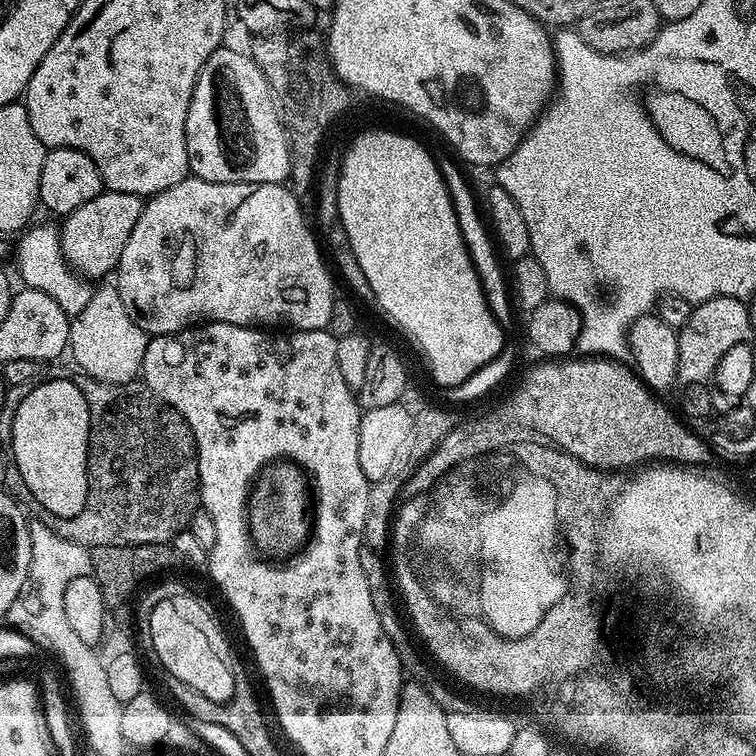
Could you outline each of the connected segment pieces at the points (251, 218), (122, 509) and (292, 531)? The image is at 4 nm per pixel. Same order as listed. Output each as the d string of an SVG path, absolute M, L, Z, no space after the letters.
M186 178L186 179L184 179L184 180L183 180L183 181L182 181L182 182L178 182L178 183L177 183L177 184L175 184L175 185L174 185L174 186L170 186L170 187L169 187L169 188L167 188L167 189L166 189L166 190L162 190L162 191L161 191L161 192L160 192L160 193L159 193L159 194L157 194L157 195L156 195L156 196L153 196L153 197L151 197L151 199L149 199L149 200L148 200L148 201L147 201L147 203L145 203L145 205L144 205L144 209L143 209L143 210L142 210L142 214L141 214L141 215L140 215L140 217L139 217L139 218L138 218L138 222L134 222L134 230L130 230L130 238L126 238L126 246L125 246L125 247L124 247L124 249L123 249L123 250L122 250L122 258L121 258L121 259L120 259L120 260L119 260L119 261L118 261L118 263L117 263L117 264L116 264L116 271L115 271L115 273L114 273L114 283L115 283L115 285L116 285L116 289L117 289L117 290L118 290L118 294L122 294L122 302L123 302L123 304L125 304L125 305L126 305L126 311L127 311L127 312L129 312L129 313L130 313L130 318L134 318L134 322L138 322L138 326L142 326L142 330L143 330L143 331L144 331L144 332L146 332L146 333L148 333L148 335L149 335L149 337L153 337L153 336L169 336L169 335L170 335L170 334L171 334L171 333L172 333L172 332L181 332L181 330L182 330L182 329L184 329L184 328L190 328L190 327L193 327L193 326L199 326L199 325L201 325L201 324L203 324L203 323L205 323L205 322L211 322L211 323L214 323L214 324L233 324L233 325L234 325L234 326L242 326L242 327L243 327L243 328L260 328L260 327L261 327L261 326L263 326L263 327L264 327L264 328L265 328L265 329L268 329L268 330L299 330L299 331L301 331L301 332L314 332L314 331L317 331L317 330L324 330L324 329L327 329L327 327L328 327L328 323L329 323L329 322L330 322L330 314L331 314L331 313L332 313L332 306L333 306L333 303L334 303L334 295L333 295L333 296L332 296L332 276L333 276L333 273L332 273L332 272L331 272L331 271L330 271L330 268L329 268L329 265L328 265L328 264L327 264L327 263L326 263L326 260L325 260L325 264L326 264L326 265L324 265L324 260L323 260L323 258L322 258L322 257L320 257L320 248L319 248L319 246L318 246L318 245L316 245L316 240L315 240L315 238L314 238L314 237L312 237L312 232L311 232L311 230L310 230L310 229L308 229L308 224L307 224L307 222L306 222L306 221L304 221L304 212L303 212L303 210L302 210L302 209L300 209L300 204L301 204L301 201L300 201L300 200L299 200L299 199L297 199L297 197L295 197L295 196L293 196L293 195L292 195L292 193L291 193L291 192L290 192L290 191L289 191L289 189L288 189L288 188L287 188L287 187L284 187L284 186L281 186L281 185L279 185L279 184L219 184L219 183L218 183L218 182L206 182L206 181L205 181L205 180L197 180L197 179L195 179L195 178Z
M83 374L77 375L75 381L86 398L86 406L90 414L90 426L88 427L88 493L86 494L86 506L82 506L79 517L71 520L57 519L52 524L54 534L58 534L58 538L66 538L66 542L74 542L89 550L98 546L114 546L115 544L168 544L179 532L187 529L190 518L196 513L197 508L201 507L196 439L192 436L190 426L184 421L177 408L171 408L165 400L158 398L158 394L154 394L154 390L150 390L147 384L143 382L111 384Z
M276 462L267 469L266 475L255 485L255 487L253 487L248 498L248 530L252 533L253 544L255 544L257 549L268 558L288 558L293 554L299 553L301 549L307 545L310 539L310 480L306 475L305 469L291 462Z

